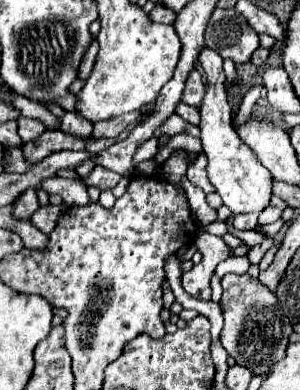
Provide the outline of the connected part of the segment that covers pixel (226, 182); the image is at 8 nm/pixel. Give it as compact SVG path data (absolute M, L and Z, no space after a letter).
M204 48L200 54L200 66L206 76L206 96L202 98L202 148L208 158L208 180L214 186L216 194L222 198L224 206L228 206L234 214L240 212L262 212L272 196L270 172L260 166L254 152L240 140L236 130L232 128L232 110L228 104L228 94L224 90L224 74L222 74L222 58L218 52Z

